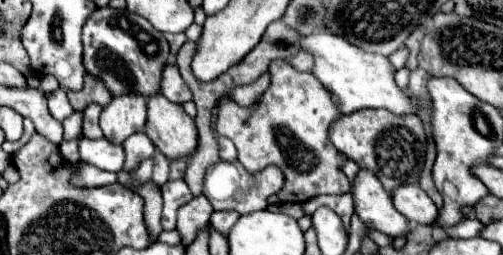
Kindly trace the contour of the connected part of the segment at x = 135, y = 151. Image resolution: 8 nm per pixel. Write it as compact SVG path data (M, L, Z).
M144 132L132 134L130 138L124 140L124 150L126 150L126 164L124 170L134 170L144 158L152 158L156 152L156 146L150 142L148 136L144 136Z

